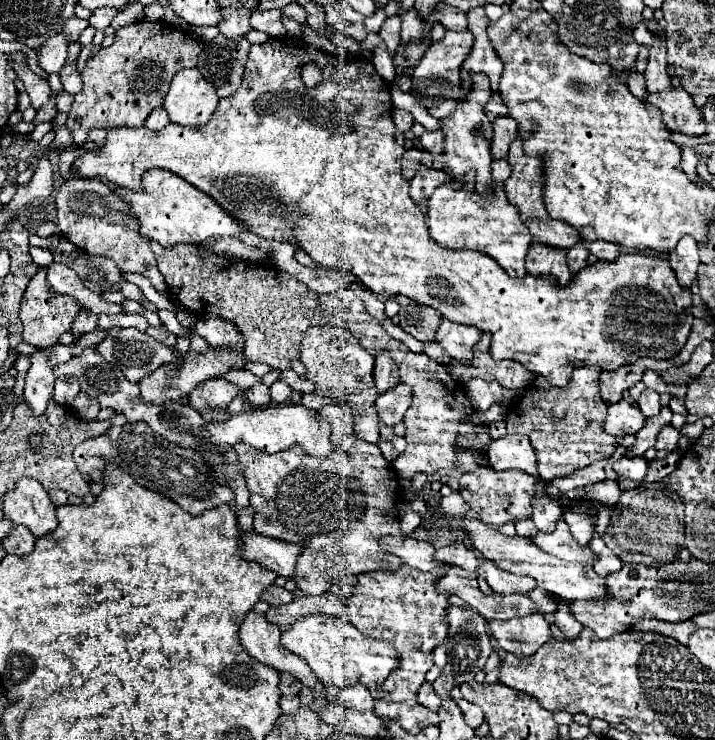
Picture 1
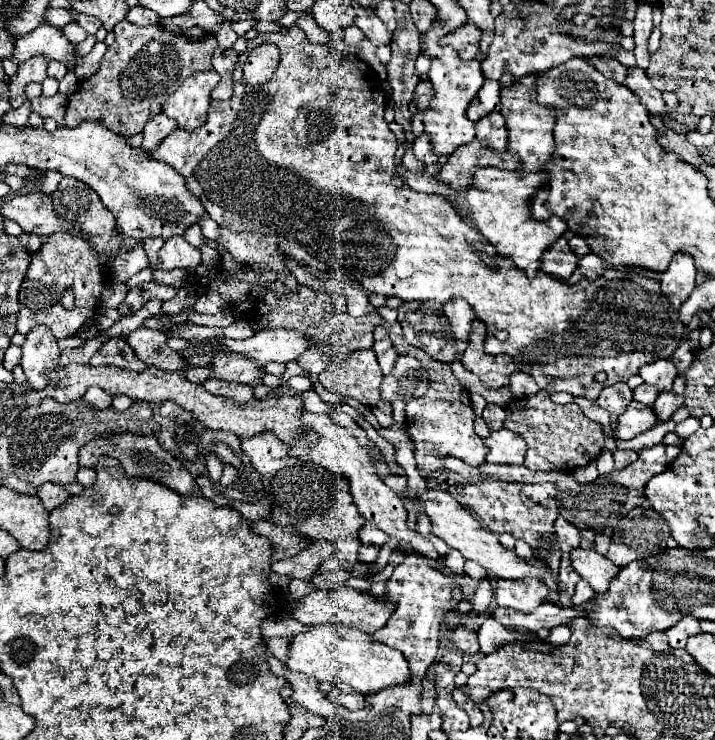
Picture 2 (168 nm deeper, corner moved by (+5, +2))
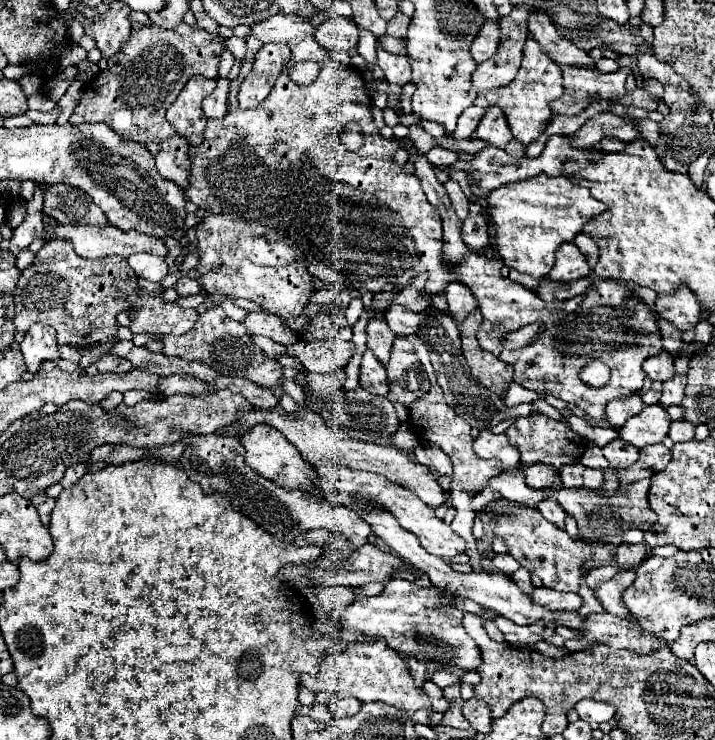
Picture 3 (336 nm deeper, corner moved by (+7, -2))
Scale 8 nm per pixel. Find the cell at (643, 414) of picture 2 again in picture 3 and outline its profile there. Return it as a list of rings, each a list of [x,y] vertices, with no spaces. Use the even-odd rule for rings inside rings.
[[[653,404],[645,406],[639,414],[631,416],[625,426],[619,428],[619,436],[637,448],[643,448],[661,442],[669,430],[669,424],[671,418],[665,408],[661,404]]]

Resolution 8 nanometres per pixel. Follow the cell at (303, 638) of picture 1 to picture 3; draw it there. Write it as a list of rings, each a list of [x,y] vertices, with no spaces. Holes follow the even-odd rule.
[[[357,640],[351,642],[343,652],[325,654],[319,662],[319,674],[317,676],[301,674],[301,686],[309,688],[311,692],[329,692],[329,694],[349,692],[361,702],[381,700],[395,708],[403,708],[407,712],[407,724],[411,724],[413,712],[421,708],[431,708],[429,696],[415,686],[405,660],[383,640],[373,640],[373,642]]]

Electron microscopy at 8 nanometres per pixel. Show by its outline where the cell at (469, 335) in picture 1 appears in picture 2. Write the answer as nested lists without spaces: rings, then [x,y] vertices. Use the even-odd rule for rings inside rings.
[[[451,298],[449,302],[443,304],[443,308],[445,308],[447,320],[449,320],[449,326],[451,326],[453,334],[455,334],[455,338],[467,342],[471,320],[475,318],[473,308],[469,306],[469,302],[465,302],[461,298]]]

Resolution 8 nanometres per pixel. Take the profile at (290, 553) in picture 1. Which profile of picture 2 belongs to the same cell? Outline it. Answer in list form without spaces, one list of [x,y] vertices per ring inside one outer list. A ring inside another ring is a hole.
[[[321,540],[321,542],[311,544],[307,550],[299,552],[297,556],[273,564],[271,570],[277,572],[277,574],[287,574],[289,578],[305,578],[305,580],[309,580],[309,578],[313,578],[317,574],[323,560],[331,558],[331,552],[333,552],[333,548],[327,542]]]

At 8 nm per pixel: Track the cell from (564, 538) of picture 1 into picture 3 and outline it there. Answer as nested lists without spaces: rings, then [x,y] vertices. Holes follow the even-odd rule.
[[[619,570],[611,580],[597,584],[595,596],[597,596],[597,600],[603,604],[605,612],[615,614],[615,616],[619,616],[619,618],[627,618],[627,608],[623,606],[619,594],[621,594],[627,586],[631,586],[633,578],[635,578],[635,570]]]

